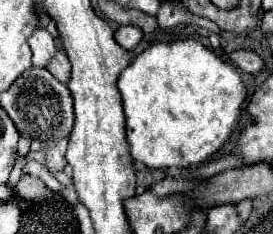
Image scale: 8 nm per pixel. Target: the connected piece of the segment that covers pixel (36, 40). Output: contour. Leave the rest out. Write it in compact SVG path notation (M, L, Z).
M37 27L33 31L33 35L29 37L29 45L31 45L31 51L33 51L33 65L37 65L37 67L45 67L57 51L53 37L43 27Z

